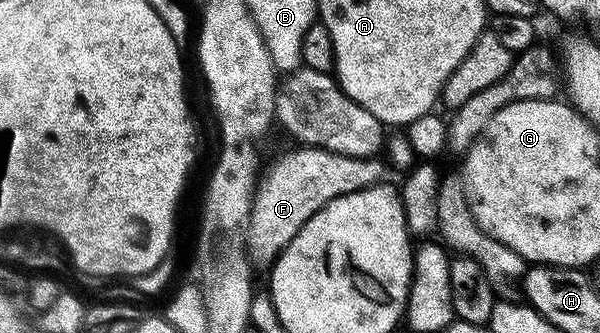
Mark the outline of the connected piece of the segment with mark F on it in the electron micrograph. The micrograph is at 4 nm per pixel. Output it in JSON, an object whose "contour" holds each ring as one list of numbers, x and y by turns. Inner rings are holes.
{"contour":[[299,149,284,155,272,167,272,172,267,172,262,184,256,192,252,205,252,215,248,219,246,228,246,246,252,262,257,268,271,268,283,254,284,250,302,233,302,229,322,209,326,209,335,199,341,199,347,195,353,195,359,191,368,191,372,187,379,187,385,182,384,179,390,172,387,162,380,163,375,159,351,159,345,155,335,155,333,151,322,151,319,149]]}

